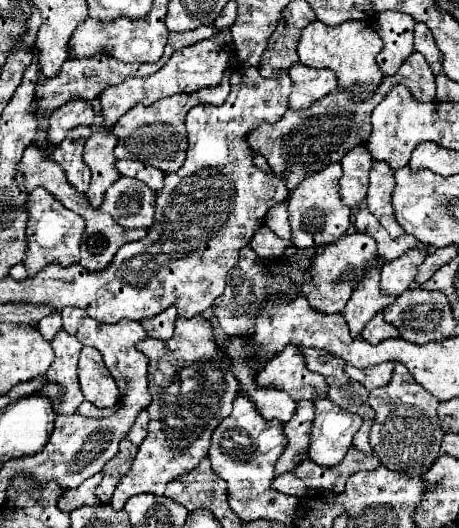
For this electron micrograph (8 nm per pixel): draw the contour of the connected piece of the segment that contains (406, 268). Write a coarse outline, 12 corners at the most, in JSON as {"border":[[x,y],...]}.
{"border":[[408,249],[382,267],[382,291],[404,293],[428,251]]}

